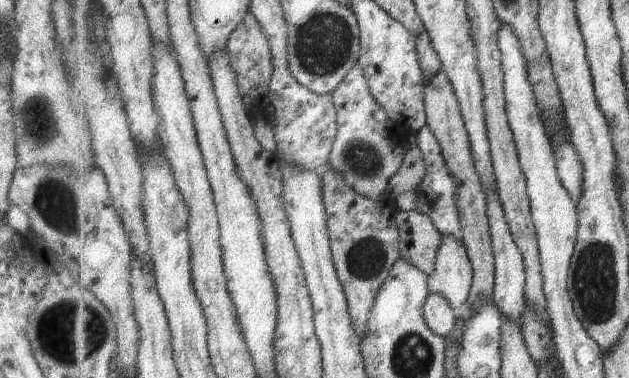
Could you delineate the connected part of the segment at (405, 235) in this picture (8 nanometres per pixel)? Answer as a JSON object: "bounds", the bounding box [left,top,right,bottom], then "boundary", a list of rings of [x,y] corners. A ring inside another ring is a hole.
{"bounds":[394,211,443,276],"boundary":[[[397,211],[394,216],[400,231],[400,259],[410,261],[430,276],[442,247],[443,235],[438,226],[421,211]]]}

